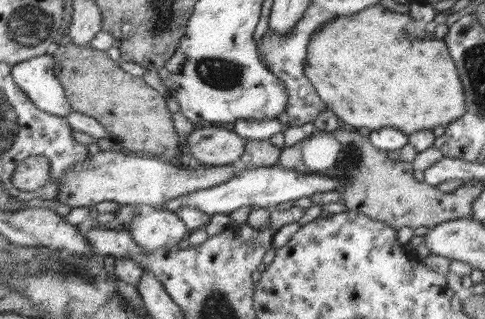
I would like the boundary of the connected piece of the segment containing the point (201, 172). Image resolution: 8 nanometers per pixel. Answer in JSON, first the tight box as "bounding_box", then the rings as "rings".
{"bounding_box":[58,150,241,209],"rings":[[[99,150],[89,154],[89,158],[65,171],[67,175],[61,185],[58,202],[70,208],[101,206],[104,202],[114,201],[120,205],[134,205],[144,209],[161,208],[162,204],[174,199],[208,190],[230,181],[241,168],[240,164],[227,166],[201,166],[197,169],[180,169],[172,163],[160,161],[149,155],[124,155],[124,153]]]}

